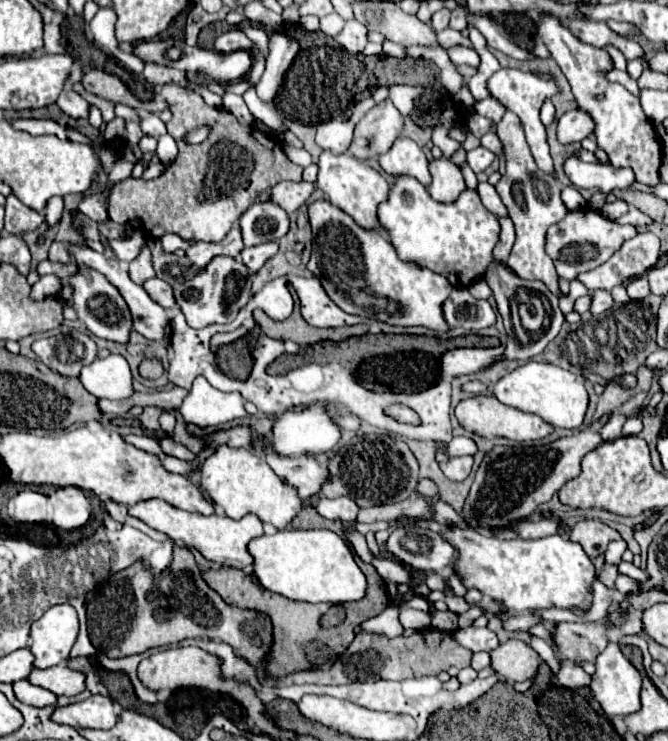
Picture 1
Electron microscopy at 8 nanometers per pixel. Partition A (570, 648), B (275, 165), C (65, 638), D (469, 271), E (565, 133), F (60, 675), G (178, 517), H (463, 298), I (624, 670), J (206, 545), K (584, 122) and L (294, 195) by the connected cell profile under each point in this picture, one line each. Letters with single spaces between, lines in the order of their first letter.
A
B
C
D
E K
F
G J
H
I
L

